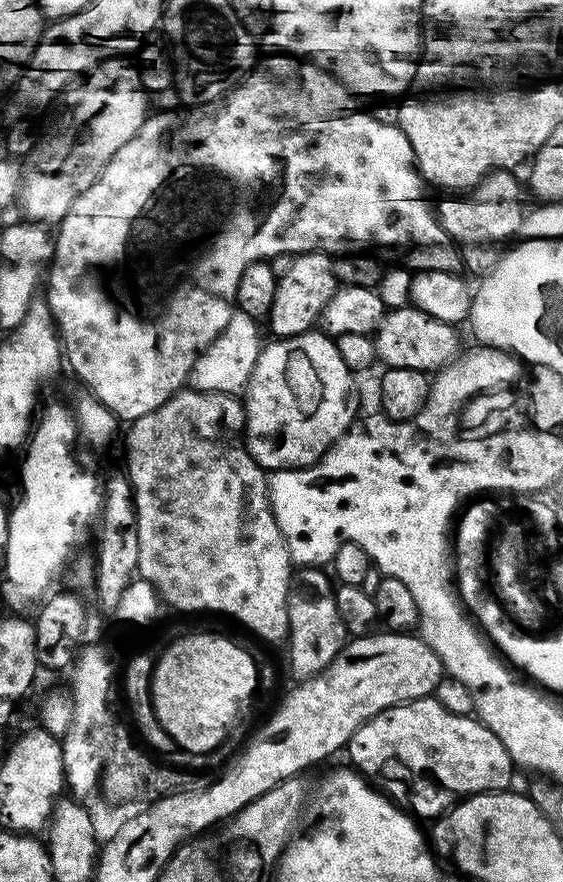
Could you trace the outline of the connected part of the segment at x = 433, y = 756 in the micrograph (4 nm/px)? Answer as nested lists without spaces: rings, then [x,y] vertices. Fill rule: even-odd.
[[[421,696],[419,700],[392,704],[368,717],[349,737],[346,753],[352,759],[351,767],[384,795],[407,806],[413,813],[422,812],[435,817],[445,811],[444,788],[450,784],[450,772],[458,762],[472,760],[468,756],[472,750],[452,750],[452,746],[478,746],[480,742],[476,740],[490,740],[491,732],[493,729],[481,724],[479,719],[452,714],[432,696]],[[446,740],[470,742],[446,744]]]

